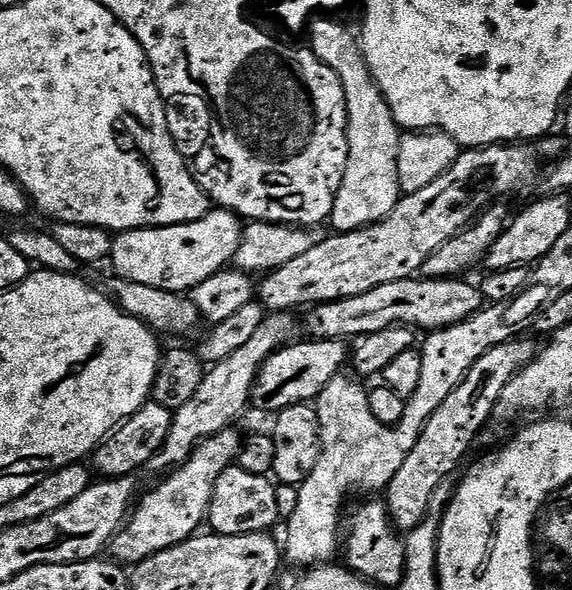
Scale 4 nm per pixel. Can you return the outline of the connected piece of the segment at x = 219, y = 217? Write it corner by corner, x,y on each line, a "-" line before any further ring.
212,208
206,216
202,216
202,220
194,220
190,224
151,226
145,230
125,230
117,233
112,240
110,266
116,269
113,271
119,277
134,284
150,284
150,288
184,294
192,291
198,284
202,284
202,280
210,280
210,276
225,269
235,259
240,247
240,237
243,234
244,226
237,215
230,210

